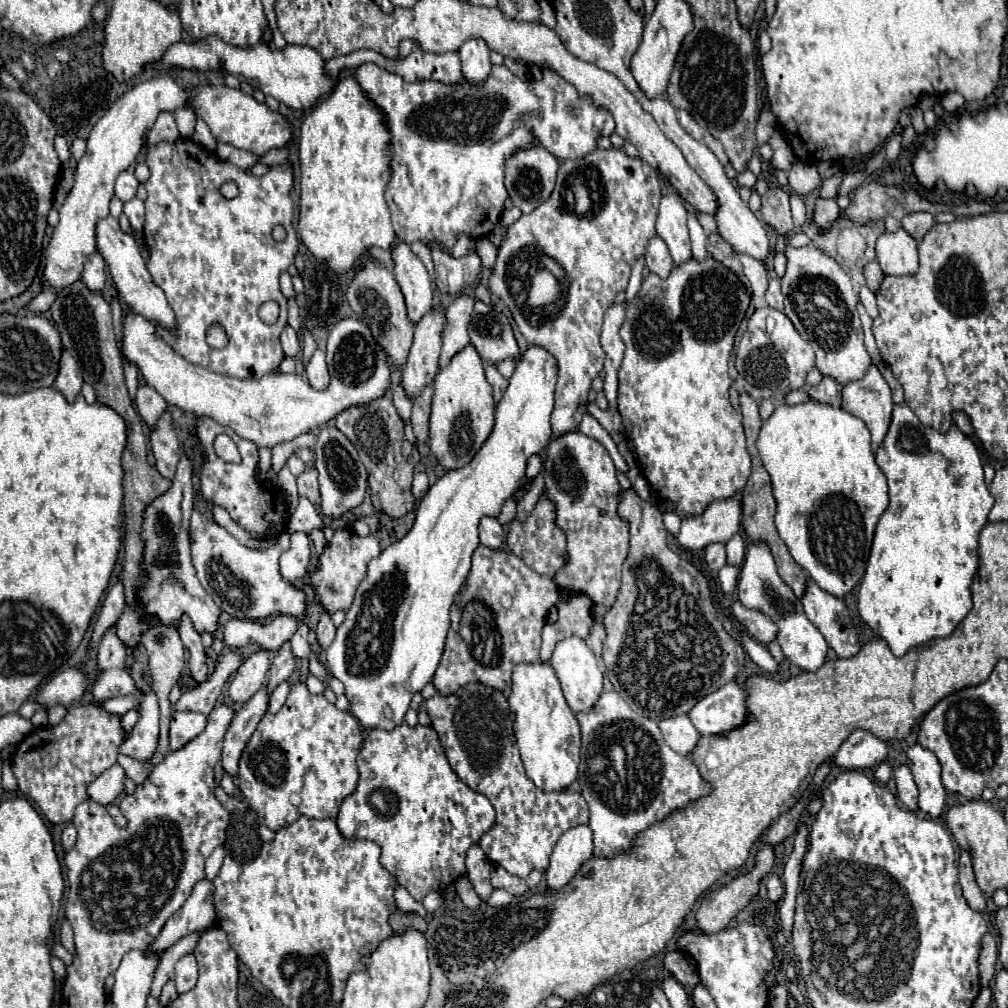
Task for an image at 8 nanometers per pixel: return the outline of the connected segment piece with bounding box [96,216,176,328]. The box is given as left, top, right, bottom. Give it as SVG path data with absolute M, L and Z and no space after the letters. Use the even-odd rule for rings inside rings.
M112 216L98 220L98 224L96 224L96 244L98 244L98 252L102 254L106 266L110 268L112 280L118 288L118 294L124 298L124 302L130 306L130 310L134 310L136 314L142 314L148 320L156 320L162 326L174 328L174 324L176 324L174 312L168 306L164 292L158 286L152 284L150 274L146 270L146 264L140 256L140 250L138 250L134 238L120 228L118 220L114 220Z

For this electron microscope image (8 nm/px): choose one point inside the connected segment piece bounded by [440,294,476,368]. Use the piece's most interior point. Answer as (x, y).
(458, 314)

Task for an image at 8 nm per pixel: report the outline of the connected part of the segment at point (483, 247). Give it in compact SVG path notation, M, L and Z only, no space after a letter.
M480 238L480 240L476 240L476 250L478 250L480 258L482 258L482 266L484 266L484 268L492 268L492 266L494 266L494 260L496 260L498 248L492 246L492 244L488 242L488 238Z

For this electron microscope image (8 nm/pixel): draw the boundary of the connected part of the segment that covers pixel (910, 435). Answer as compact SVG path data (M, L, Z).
M896 404L894 412L892 412L892 424L888 428L888 434L884 438L884 442L880 444L880 448L876 450L876 464L882 468L882 472L888 478L888 488L890 488L890 504L886 508L886 512L880 516L878 526L876 526L876 534L874 534L874 544L872 544L872 552L868 558L868 566L864 572L864 578L860 582L860 592L858 592L858 612L860 618L888 644L888 648L892 650L894 656L904 656L910 648L920 646L924 642L930 642L934 638L942 638L942 636L950 636L954 632L954 628L964 620L964 616L970 612L972 608L972 582L974 576L978 572L980 566L980 558L978 558L978 536L982 532L982 528L988 524L988 512L994 504L994 498L990 496L986 482L984 482L984 472L982 472L982 462L980 462L980 454L976 444L964 436L958 428L950 428L948 434L940 434L934 428L926 428L918 416L906 406L906 404Z

